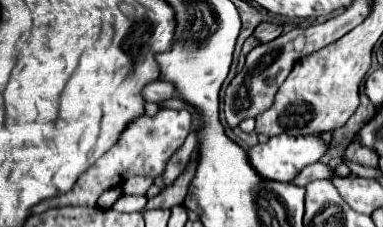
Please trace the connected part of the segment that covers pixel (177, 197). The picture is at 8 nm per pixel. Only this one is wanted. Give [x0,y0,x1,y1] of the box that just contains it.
[144,150,196,209]

